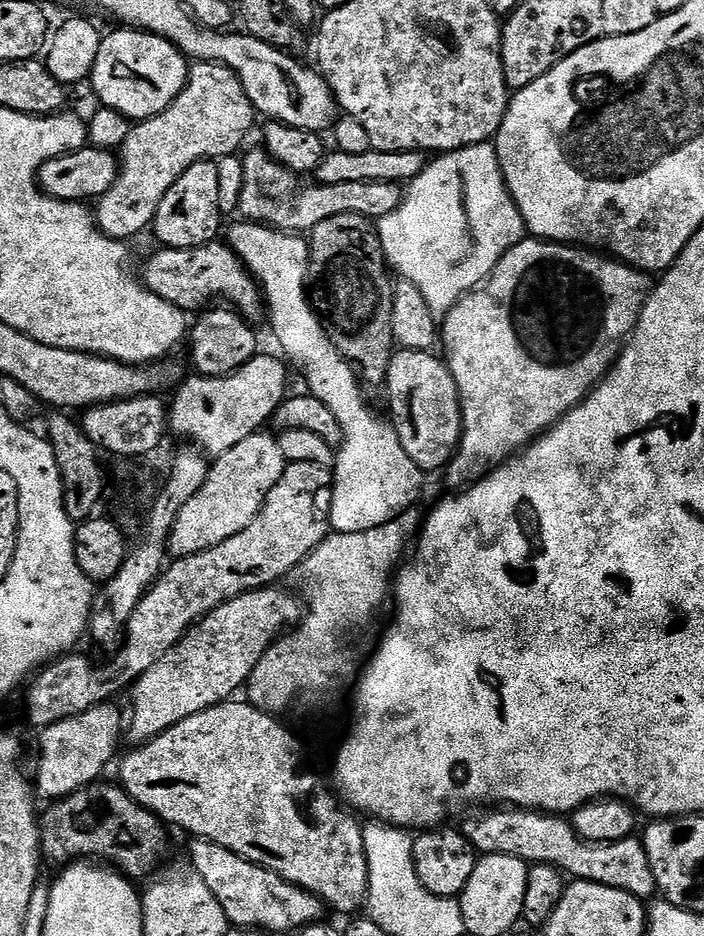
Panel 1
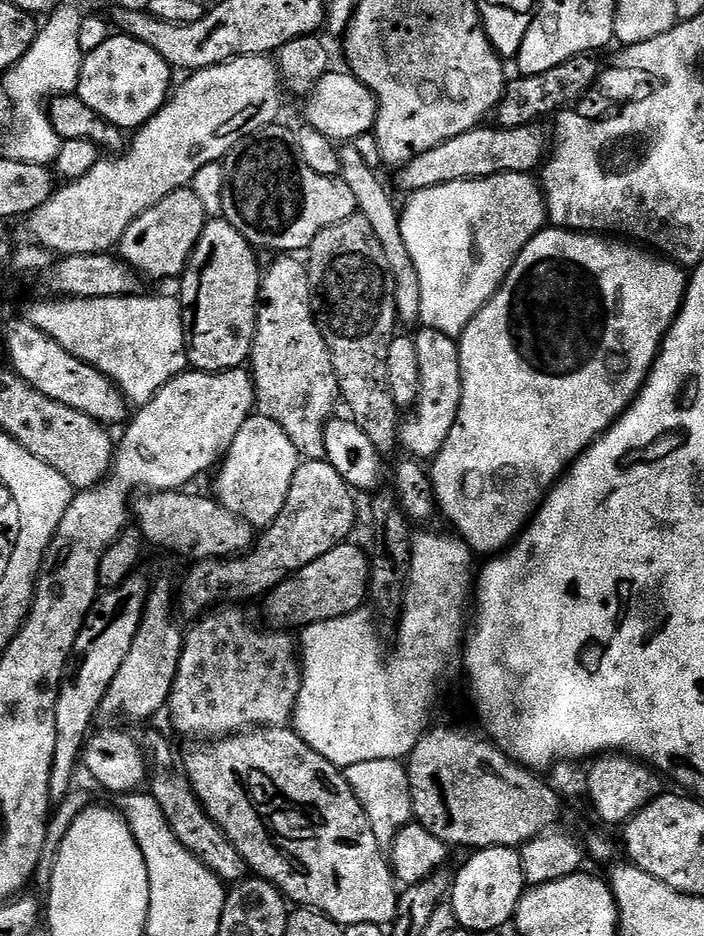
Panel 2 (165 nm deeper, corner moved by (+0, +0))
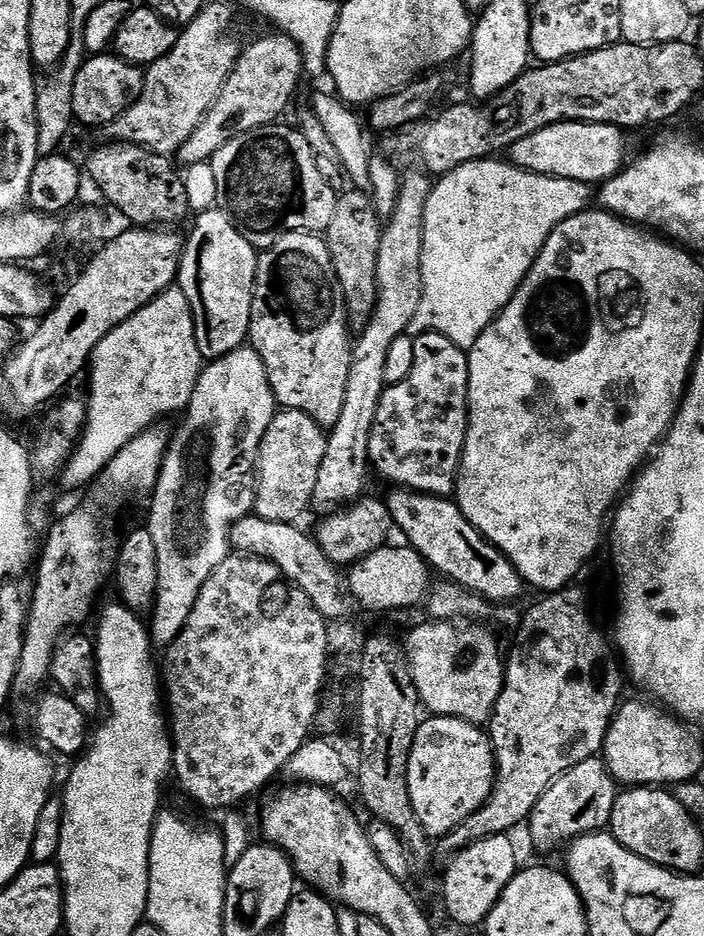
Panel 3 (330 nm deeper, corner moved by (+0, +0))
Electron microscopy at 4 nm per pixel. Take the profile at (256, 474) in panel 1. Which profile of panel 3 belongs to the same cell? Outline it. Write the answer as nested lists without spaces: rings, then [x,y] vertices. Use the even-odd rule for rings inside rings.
[[[280,410],[270,422],[260,443],[256,469],[255,515],[270,522],[296,524],[307,508],[313,507],[314,485],[318,482],[318,469],[326,458],[328,438],[325,429],[319,428],[306,414],[298,410]]]

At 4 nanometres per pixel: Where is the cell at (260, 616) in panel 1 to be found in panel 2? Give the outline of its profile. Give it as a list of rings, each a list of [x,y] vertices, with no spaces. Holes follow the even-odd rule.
[[[345,542],[334,546],[330,554],[314,558],[302,570],[292,573],[267,593],[268,616],[273,625],[284,630],[303,630],[309,624],[324,623],[358,611],[370,592],[370,560],[358,545]]]

